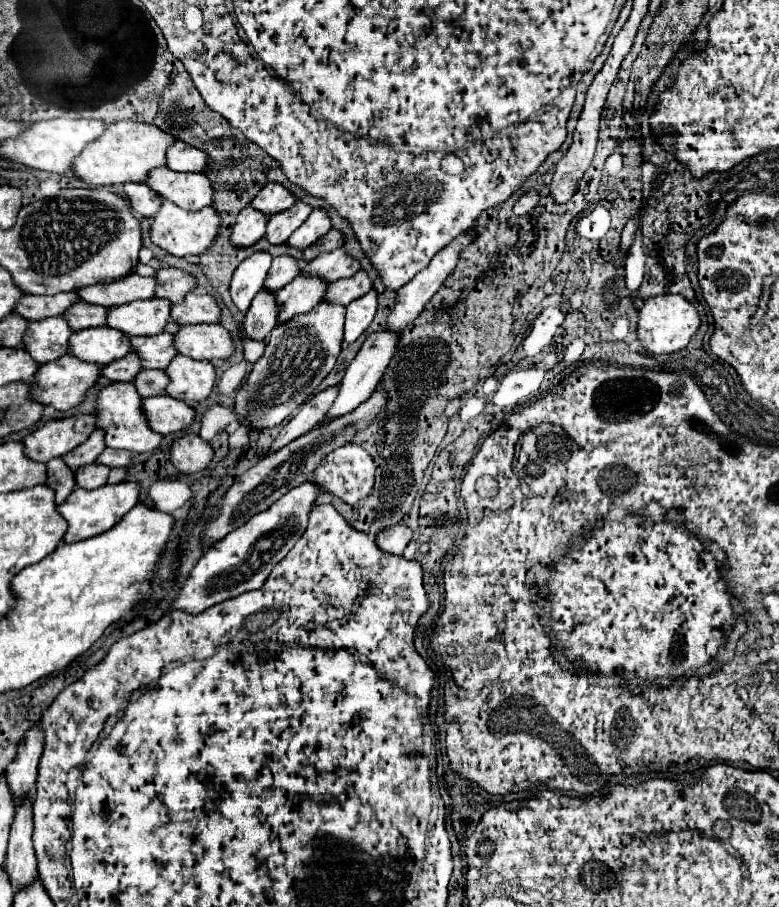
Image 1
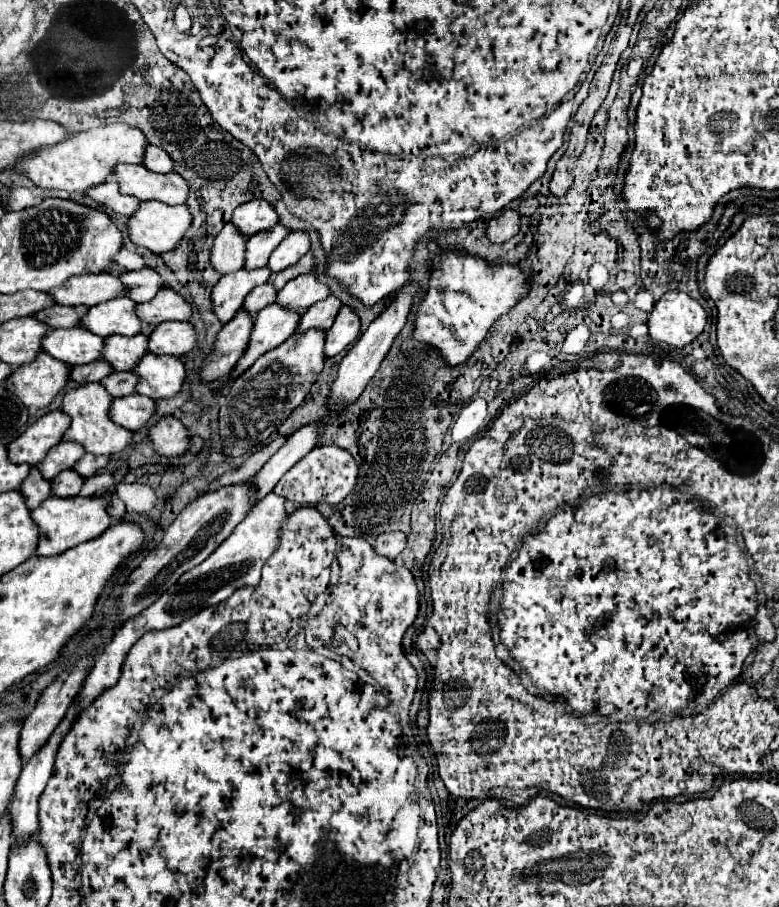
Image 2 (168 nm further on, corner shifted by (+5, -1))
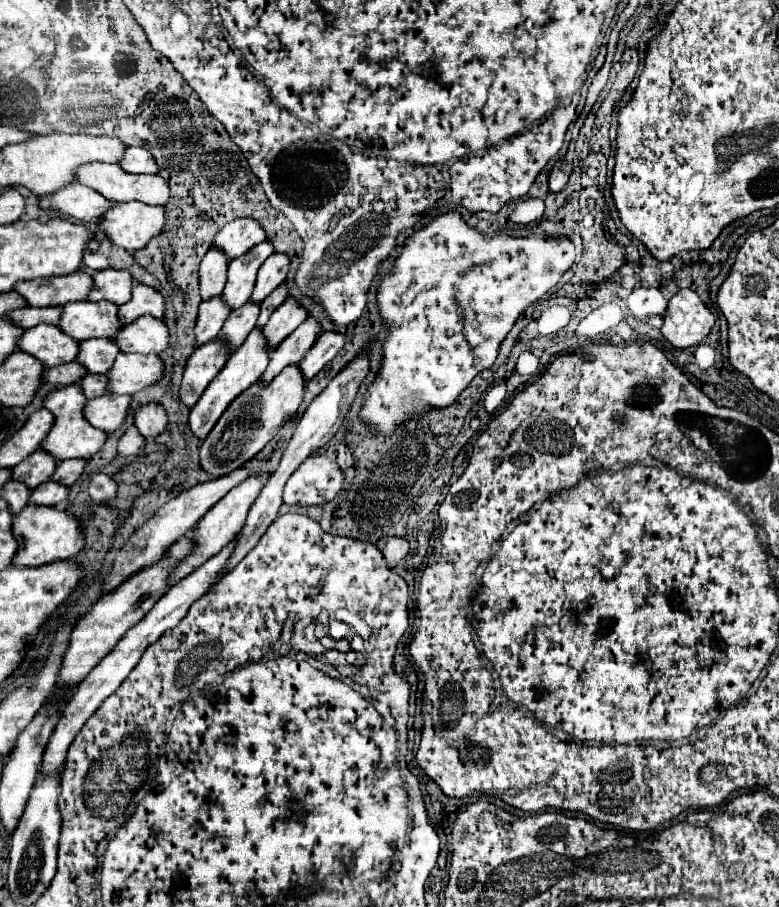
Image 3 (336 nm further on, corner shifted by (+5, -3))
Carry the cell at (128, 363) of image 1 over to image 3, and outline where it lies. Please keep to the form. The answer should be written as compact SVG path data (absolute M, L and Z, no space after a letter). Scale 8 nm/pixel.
M77 361L75 363L63 363L59 367L45 367L43 369L43 381L45 383L51 383L51 385L79 383L79 379L83 375L87 375L87 371Z

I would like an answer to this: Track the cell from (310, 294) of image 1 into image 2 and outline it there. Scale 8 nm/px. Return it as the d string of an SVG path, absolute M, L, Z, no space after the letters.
M271 303L271 305L267 305L267 309L259 311L255 315L255 327L251 333L247 353L239 359L239 363L231 375L233 377L241 375L267 349L281 345L287 337L291 337L297 331L299 321L301 321L301 313L291 313L291 309L283 309L283 305L279 305L279 303Z

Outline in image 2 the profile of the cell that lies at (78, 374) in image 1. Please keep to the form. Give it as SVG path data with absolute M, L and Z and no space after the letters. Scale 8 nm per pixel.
M39 353L33 363L17 367L15 373L5 381L5 387L15 393L27 407L47 407L57 393L71 381L71 367Z

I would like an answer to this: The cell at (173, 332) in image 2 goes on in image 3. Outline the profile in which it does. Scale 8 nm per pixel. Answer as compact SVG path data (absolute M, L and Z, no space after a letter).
M143 315L135 323L123 325L119 335L111 337L123 353L161 353L169 347L169 331L161 319Z

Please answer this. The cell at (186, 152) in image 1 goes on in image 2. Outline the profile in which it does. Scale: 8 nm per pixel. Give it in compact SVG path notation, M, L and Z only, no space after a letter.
M149 145L145 153L145 167L155 173L173 173L175 161L171 161L169 153L165 149L159 149L157 145Z

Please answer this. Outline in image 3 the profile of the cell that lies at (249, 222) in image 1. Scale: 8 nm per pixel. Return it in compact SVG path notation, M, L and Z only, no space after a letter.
M207 251L199 265L199 295L203 301L221 295L227 279L227 265L229 261L223 251Z

